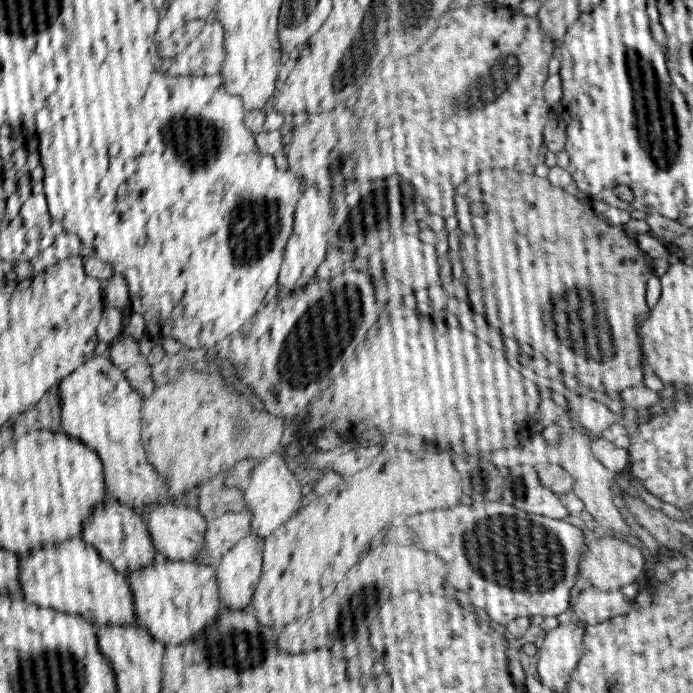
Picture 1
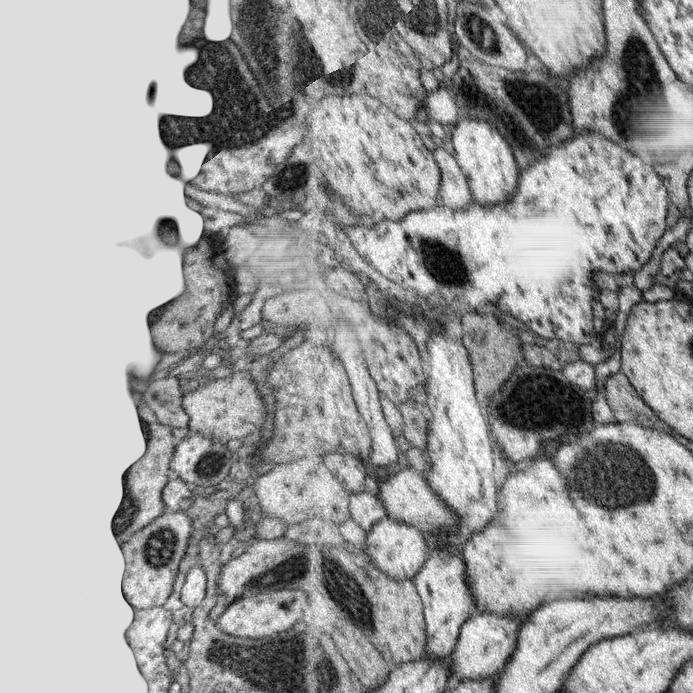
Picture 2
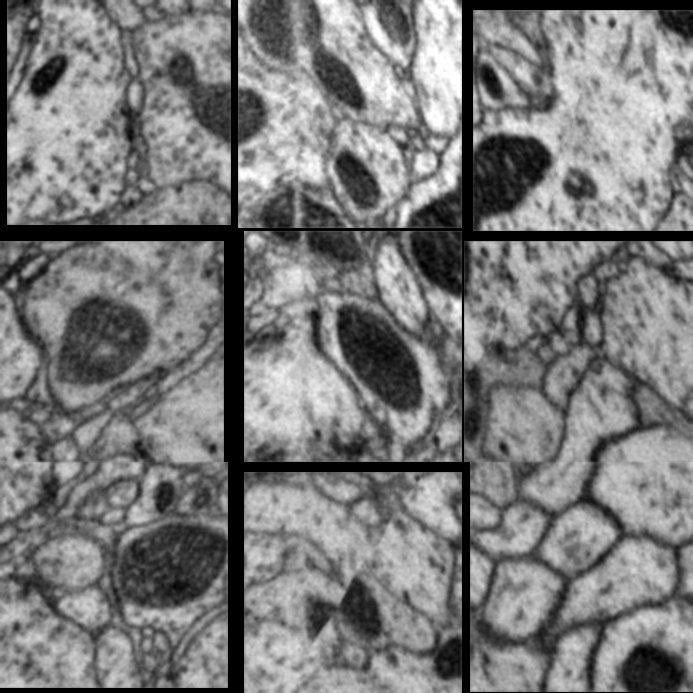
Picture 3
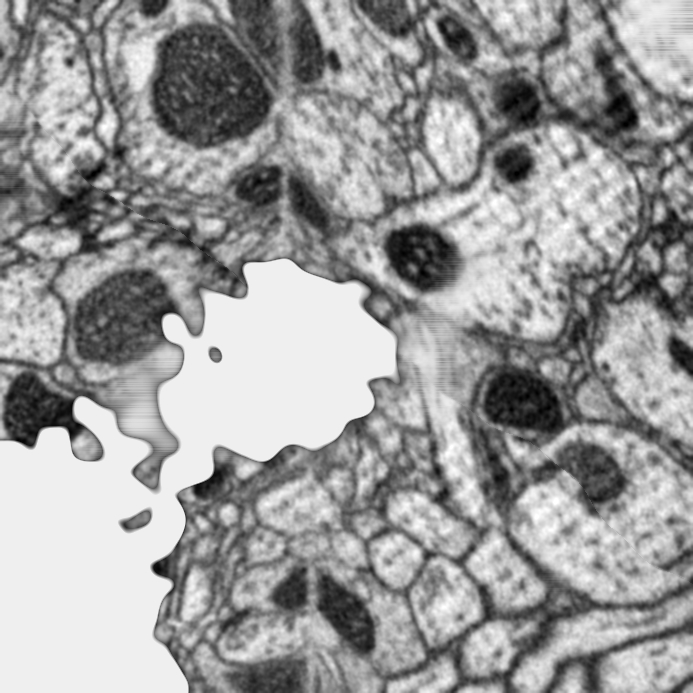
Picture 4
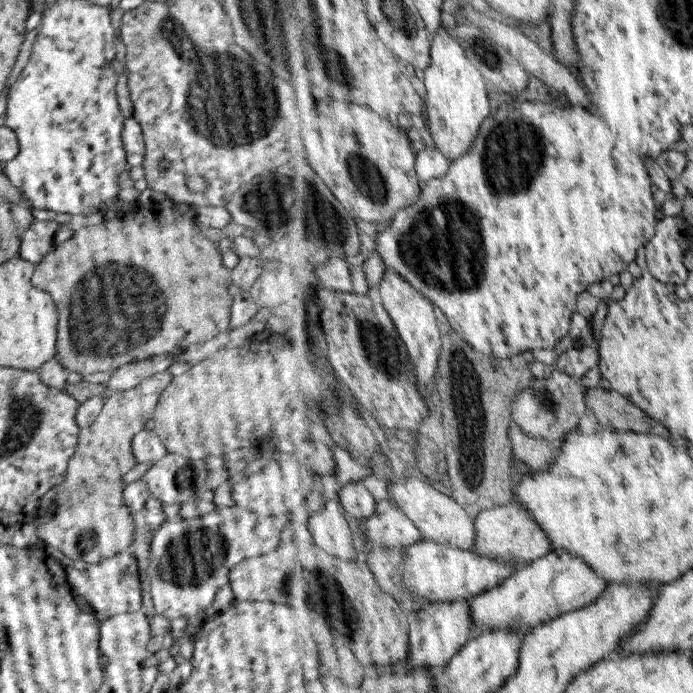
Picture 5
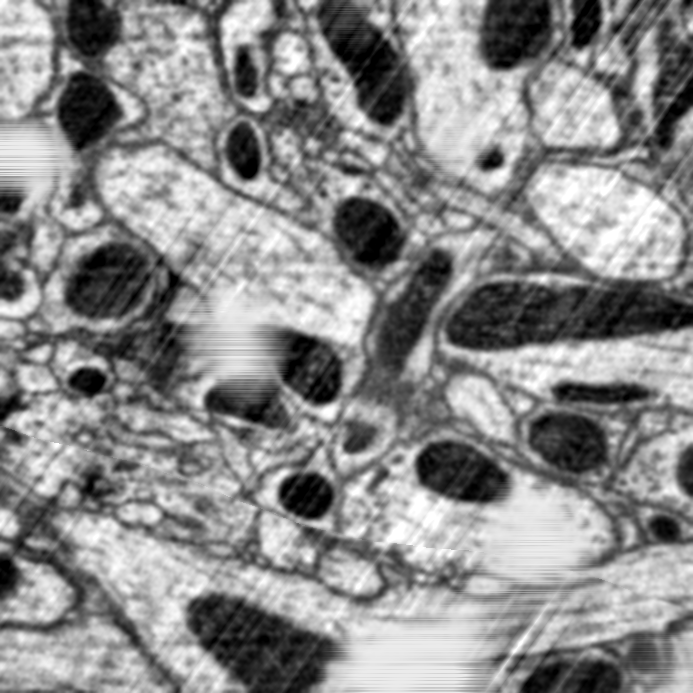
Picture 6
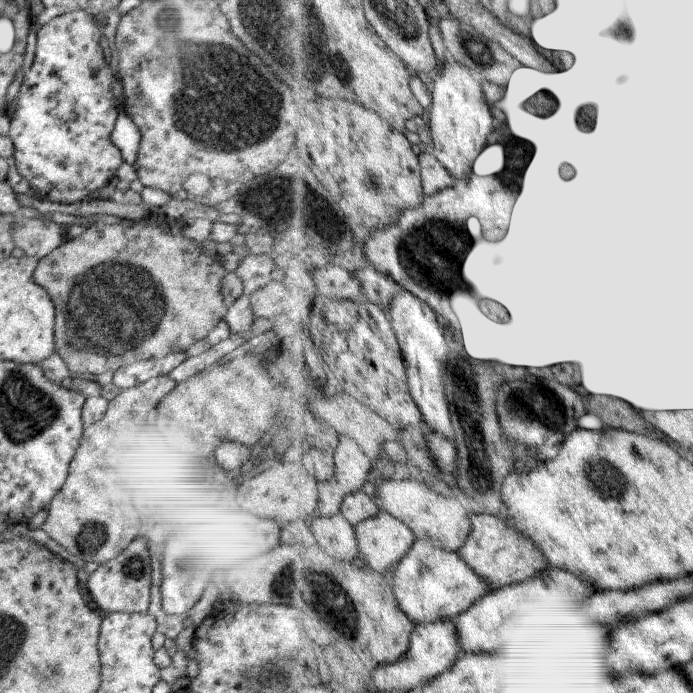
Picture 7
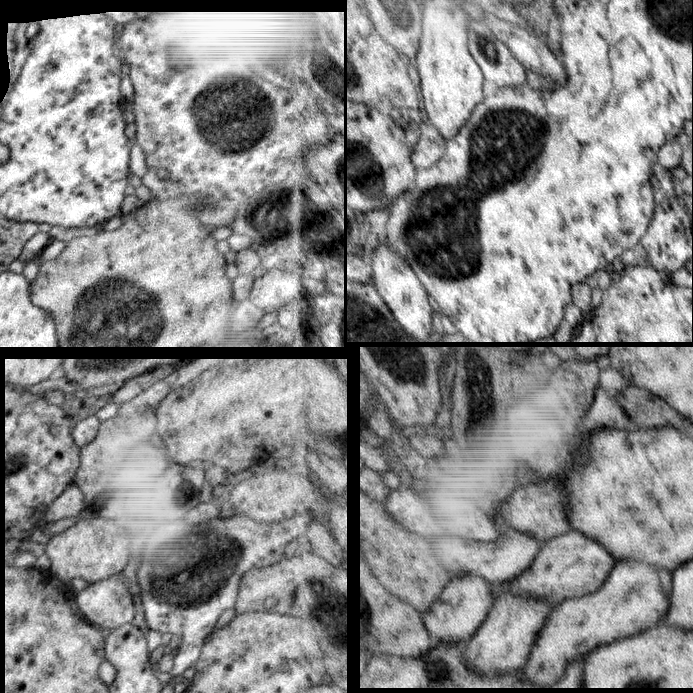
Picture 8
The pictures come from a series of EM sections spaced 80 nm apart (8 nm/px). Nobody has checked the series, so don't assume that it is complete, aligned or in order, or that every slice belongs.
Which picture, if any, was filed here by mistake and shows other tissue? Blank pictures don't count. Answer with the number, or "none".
6

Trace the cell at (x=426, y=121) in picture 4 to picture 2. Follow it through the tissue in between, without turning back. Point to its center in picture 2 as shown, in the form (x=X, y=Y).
(x=484, y=153)

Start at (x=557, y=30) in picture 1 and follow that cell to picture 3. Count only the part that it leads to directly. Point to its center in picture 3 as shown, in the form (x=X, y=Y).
(x=117, y=4)

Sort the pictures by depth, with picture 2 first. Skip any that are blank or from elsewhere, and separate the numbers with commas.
2, 4, 7, 5, 8, 3, 1

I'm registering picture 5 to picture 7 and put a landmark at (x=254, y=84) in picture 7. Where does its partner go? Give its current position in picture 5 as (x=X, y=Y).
(x=254, y=84)

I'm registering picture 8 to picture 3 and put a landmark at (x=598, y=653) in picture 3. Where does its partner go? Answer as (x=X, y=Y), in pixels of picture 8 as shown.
(x=596, y=665)

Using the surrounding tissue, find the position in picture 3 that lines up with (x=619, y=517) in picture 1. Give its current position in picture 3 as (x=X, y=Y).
(x=62, y=528)

